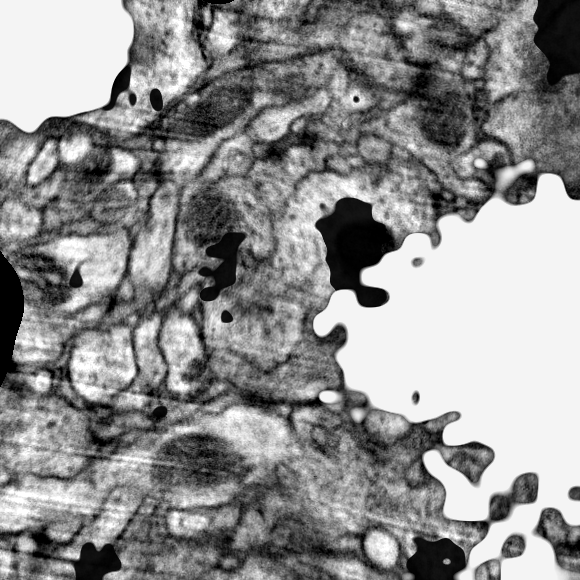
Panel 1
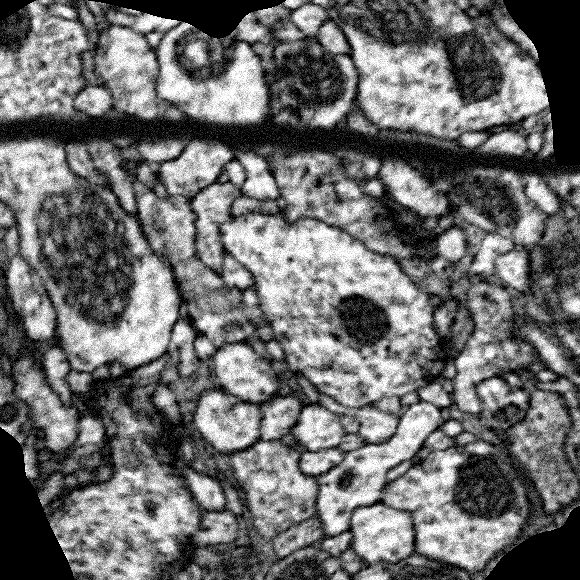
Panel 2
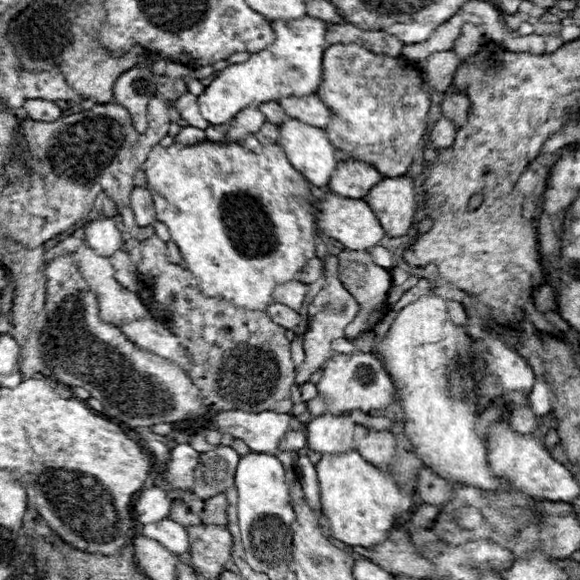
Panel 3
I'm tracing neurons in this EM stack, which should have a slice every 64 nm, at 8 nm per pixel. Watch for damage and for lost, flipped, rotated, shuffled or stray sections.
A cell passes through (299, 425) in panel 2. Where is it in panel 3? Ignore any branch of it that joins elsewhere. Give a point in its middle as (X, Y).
(311, 153)

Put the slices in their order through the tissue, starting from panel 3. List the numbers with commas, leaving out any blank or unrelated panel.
3, 1, 2

